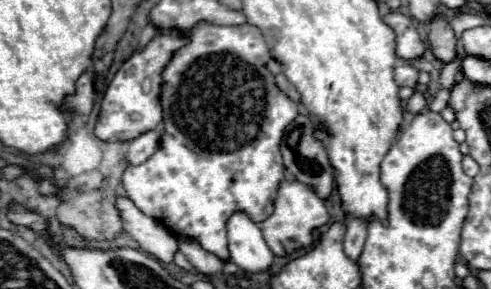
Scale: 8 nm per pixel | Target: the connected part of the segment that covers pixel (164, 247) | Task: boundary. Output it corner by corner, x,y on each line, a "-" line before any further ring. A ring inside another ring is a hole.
118,199
116,205
122,211
124,231
128,231
140,243
142,251
160,259
162,263
170,263
178,251
174,235
156,219
140,213
140,209
136,209
130,199

